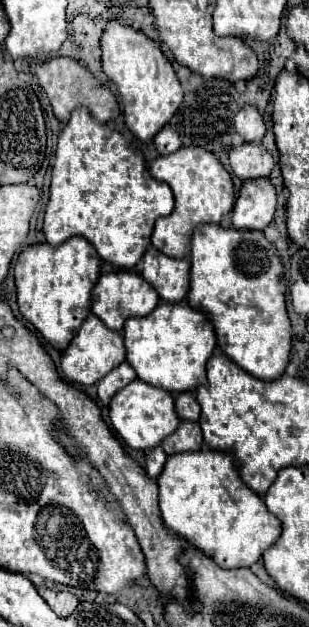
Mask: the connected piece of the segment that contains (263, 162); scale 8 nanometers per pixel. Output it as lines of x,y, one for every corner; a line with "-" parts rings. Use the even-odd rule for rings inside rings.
240,143
230,149
230,167
242,181
258,179
270,175
274,159
262,143

